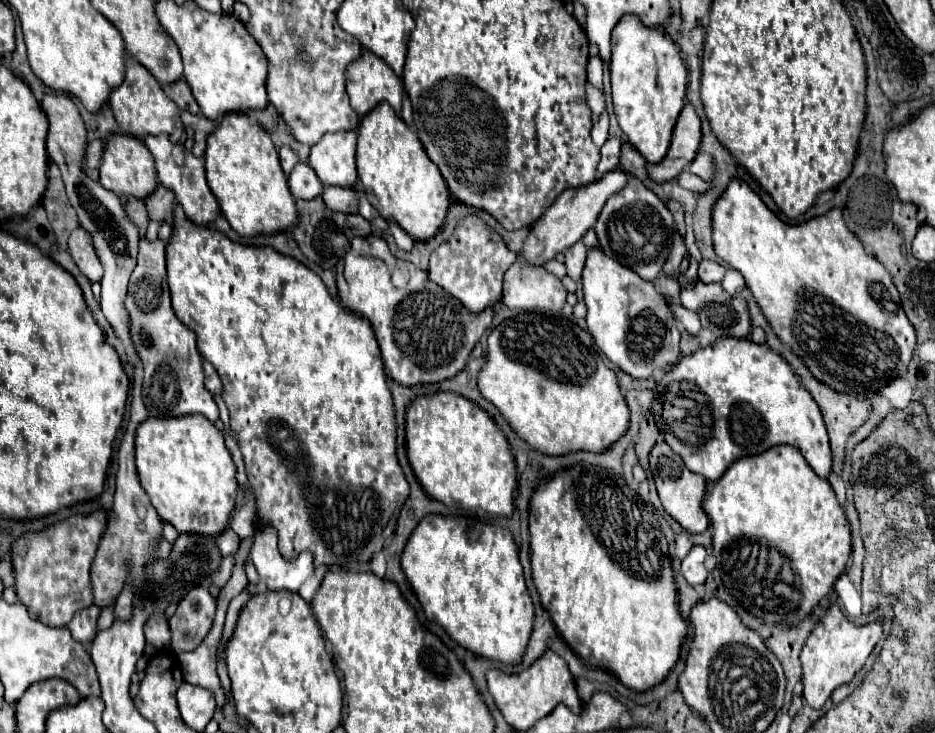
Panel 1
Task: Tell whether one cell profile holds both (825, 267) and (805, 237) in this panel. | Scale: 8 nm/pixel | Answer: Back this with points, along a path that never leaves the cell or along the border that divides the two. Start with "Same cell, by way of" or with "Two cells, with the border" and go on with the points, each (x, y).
Same cell, by way of (810, 253)

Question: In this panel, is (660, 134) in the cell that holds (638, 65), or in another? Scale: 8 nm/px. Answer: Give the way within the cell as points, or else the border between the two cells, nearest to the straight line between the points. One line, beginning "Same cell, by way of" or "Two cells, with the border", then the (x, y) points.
Same cell, by way of (632, 72), (656, 100)

